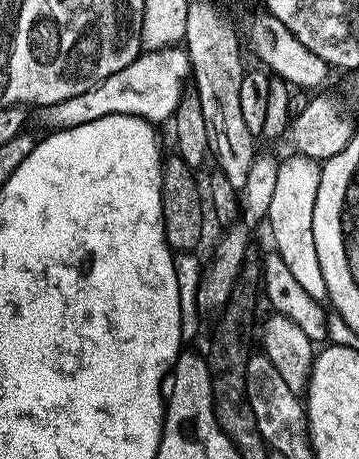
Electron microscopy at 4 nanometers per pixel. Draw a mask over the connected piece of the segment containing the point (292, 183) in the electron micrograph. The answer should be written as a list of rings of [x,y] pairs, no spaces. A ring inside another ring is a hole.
[[[301,152],[291,155],[291,158],[283,157],[279,161],[276,192],[272,192],[268,221],[272,236],[276,236],[278,255],[283,258],[289,271],[308,296],[322,304],[327,301],[326,285],[324,272],[320,272],[320,256],[316,256],[316,240],[312,236],[312,212],[316,208],[316,192],[320,188],[322,166]]]

